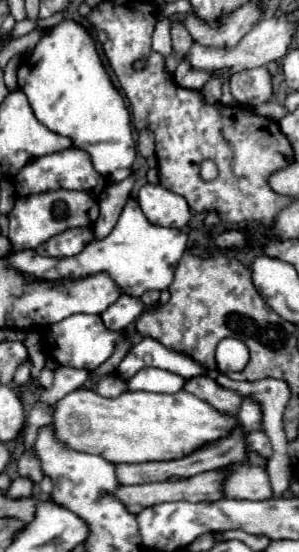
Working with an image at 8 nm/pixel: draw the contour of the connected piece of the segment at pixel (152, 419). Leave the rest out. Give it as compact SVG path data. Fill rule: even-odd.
M79 388L71 394L67 394L55 410L53 416L55 434L61 442L65 442L69 448L87 452L87 454L99 454L105 460L117 464L117 462L149 462L149 460L177 460L179 456L189 456L195 452L195 448L203 448L203 444L211 444L211 440L219 440L219 436L227 436L231 428L235 428L235 414L225 414L205 400L199 400L197 396L189 394L187 390L181 390L177 394L153 394L153 392L123 392L119 398L103 398L95 390Z

